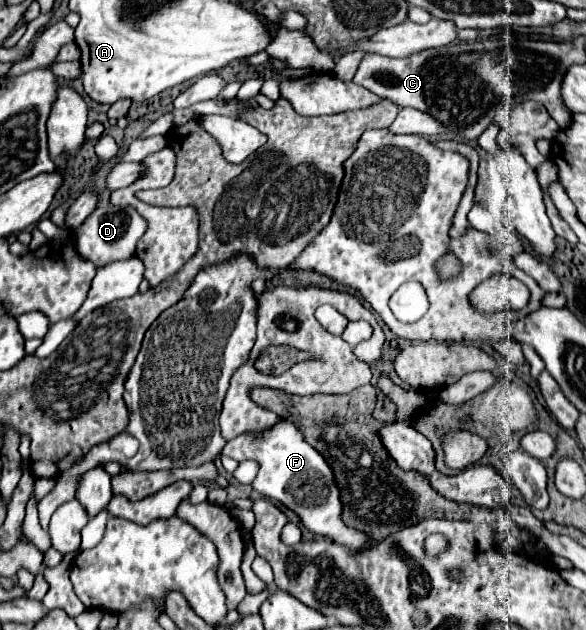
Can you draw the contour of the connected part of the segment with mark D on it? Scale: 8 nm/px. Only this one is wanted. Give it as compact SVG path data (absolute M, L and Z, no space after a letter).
M97 206L95 212L91 212L85 222L73 232L73 240L77 252L99 268L113 260L131 258L135 254L135 244L143 236L145 228L147 222L131 206Z

